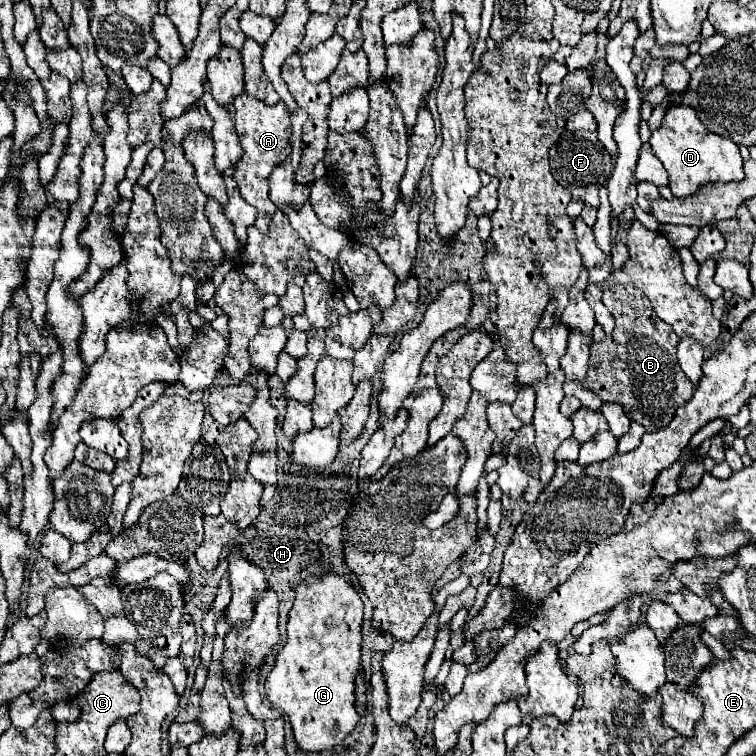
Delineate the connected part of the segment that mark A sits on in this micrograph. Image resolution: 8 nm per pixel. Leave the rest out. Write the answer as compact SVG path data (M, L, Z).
M247 93L237 95L237 99L233 101L233 109L235 109L235 129L237 135L241 139L243 145L243 155L237 161L235 167L235 181L239 185L241 197L257 207L257 221L255 227L265 233L267 225L275 213L277 207L273 207L273 201L269 199L269 175L273 171L273 167L277 167L277 163L283 161L283 157L289 153L289 111L285 107L285 103L277 103L277 105L265 105L253 97L249 97Z

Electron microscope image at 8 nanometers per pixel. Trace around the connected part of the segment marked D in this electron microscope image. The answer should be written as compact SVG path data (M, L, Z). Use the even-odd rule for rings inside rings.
M675 105L667 109L663 125L651 133L649 139L655 155L661 159L665 171L669 173L669 189L673 197L685 199L689 195L697 195L705 183L729 183L741 181L743 159L739 155L739 147L721 135L713 135L695 115L695 111L687 105Z

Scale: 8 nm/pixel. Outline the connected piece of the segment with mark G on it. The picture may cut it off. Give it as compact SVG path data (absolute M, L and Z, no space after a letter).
M329 571L321 577L307 577L295 587L295 605L289 611L287 641L279 649L275 665L265 681L265 691L271 705L283 709L293 725L297 745L303 751L325 751L339 745L357 725L359 715L355 711L355 677L361 669L361 625L363 625L363 601L353 589L347 575Z

